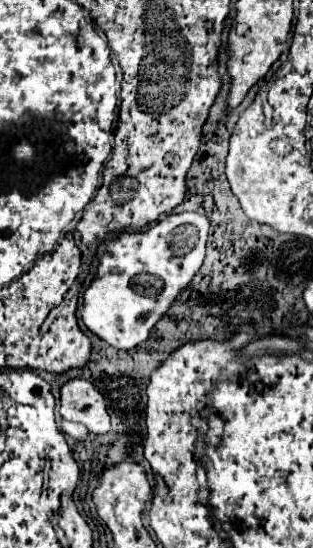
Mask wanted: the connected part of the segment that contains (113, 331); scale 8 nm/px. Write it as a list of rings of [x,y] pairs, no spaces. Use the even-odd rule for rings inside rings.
[[[182,212],[164,216],[144,232],[120,232],[110,238],[100,256],[96,278],[84,292],[82,320],[86,328],[110,346],[122,350],[144,342],[200,270],[206,256],[208,230],[210,222],[206,216]]]

